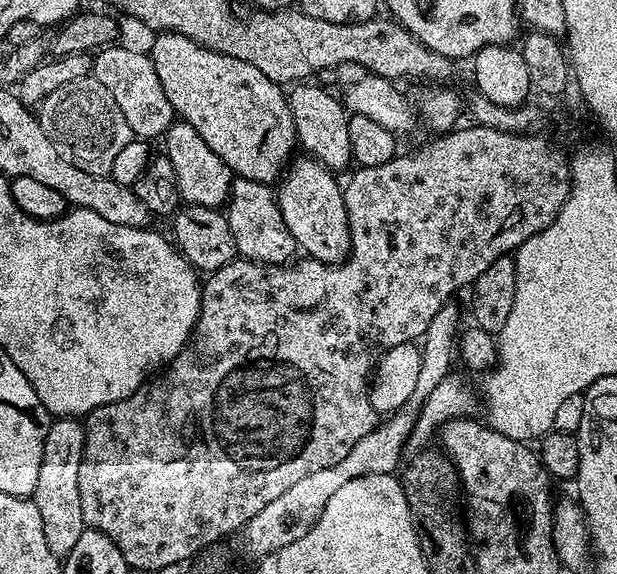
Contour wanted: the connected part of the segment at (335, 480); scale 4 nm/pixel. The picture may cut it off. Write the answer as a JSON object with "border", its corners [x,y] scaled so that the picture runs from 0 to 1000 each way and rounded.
{"border":[[[724,526],[713,533],[703,547],[686,589],[681,592],[681,618],[684,620],[684,643],[677,648],[676,672],[673,672],[665,697],[658,697],[652,711],[637,716],[626,730],[621,730],[608,747],[574,774],[567,787],[535,815],[517,817],[515,822],[502,822],[494,834],[483,836],[468,852],[457,857],[441,876],[431,878],[425,890],[408,899],[395,916],[392,936],[400,955],[415,963],[415,969],[441,965],[451,955],[476,946],[485,936],[514,909],[515,899],[528,885],[528,876],[541,859],[566,836],[580,834],[593,828],[622,828],[640,824],[650,810],[650,798],[658,774],[666,765],[669,742],[681,721],[687,700],[710,676],[710,669],[731,653],[729,634],[736,631],[736,608],[739,587],[744,580],[742,561],[746,544],[736,526]]]}

